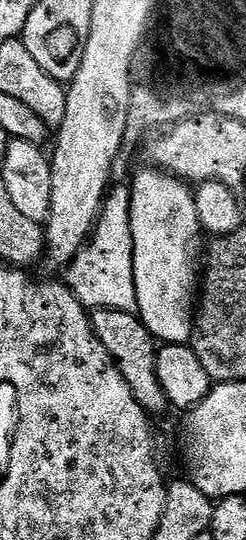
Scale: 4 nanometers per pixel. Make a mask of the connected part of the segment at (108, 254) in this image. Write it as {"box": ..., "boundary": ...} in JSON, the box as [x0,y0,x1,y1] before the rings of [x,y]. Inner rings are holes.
{"box":[65,183,138,313],"boundary":[[[116,183],[104,199],[94,232],[78,254],[66,265],[65,283],[84,308],[121,310],[138,313],[137,290],[133,278],[133,226],[131,225],[131,189]]]}

